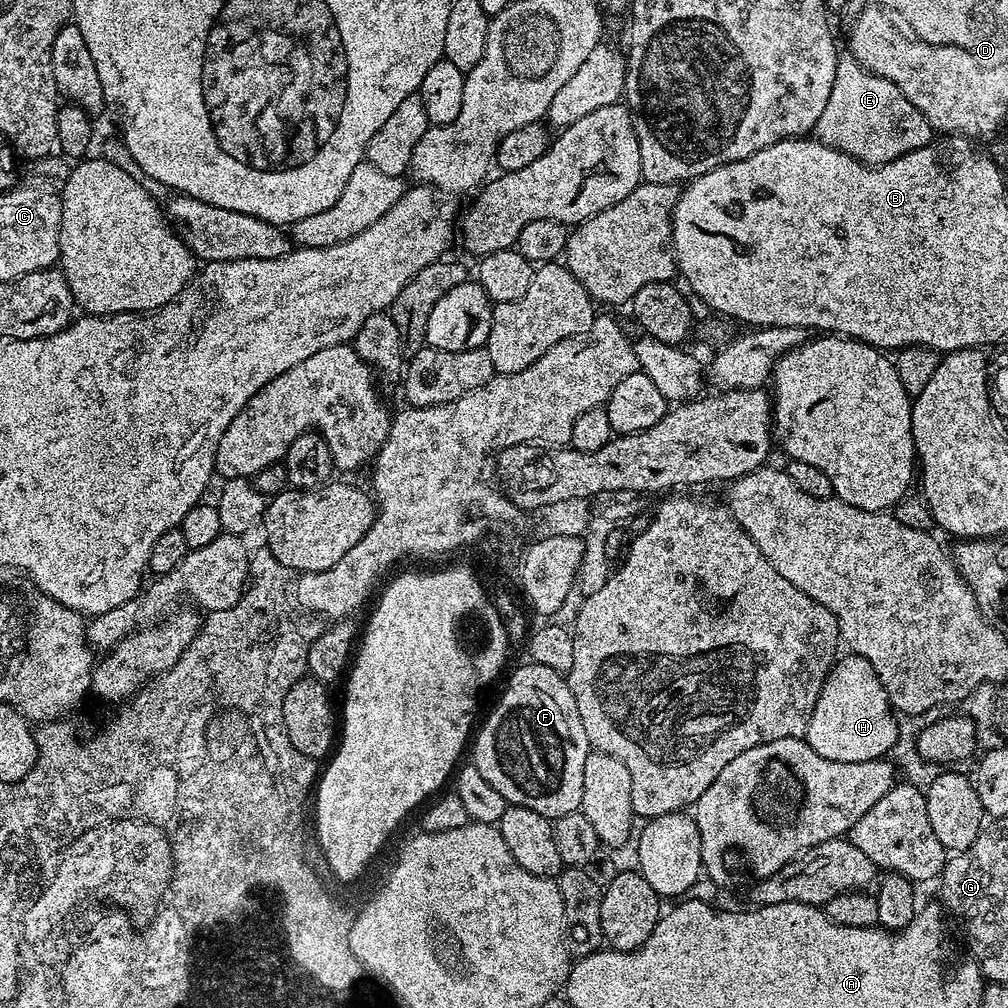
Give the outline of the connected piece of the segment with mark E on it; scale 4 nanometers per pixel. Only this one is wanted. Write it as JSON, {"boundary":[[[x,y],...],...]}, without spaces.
{"boundary":[[[840,58],[836,62],[834,90],[830,90],[830,98],[822,109],[822,118],[818,118],[814,136],[820,143],[839,152],[845,152],[850,158],[875,166],[889,164],[894,162],[894,158],[902,158],[910,154],[910,150],[918,150],[922,146],[931,144],[934,139],[934,129],[918,110],[918,106],[911,104],[902,94],[902,90],[894,86],[894,82],[873,72],[867,72],[856,60]]]}

